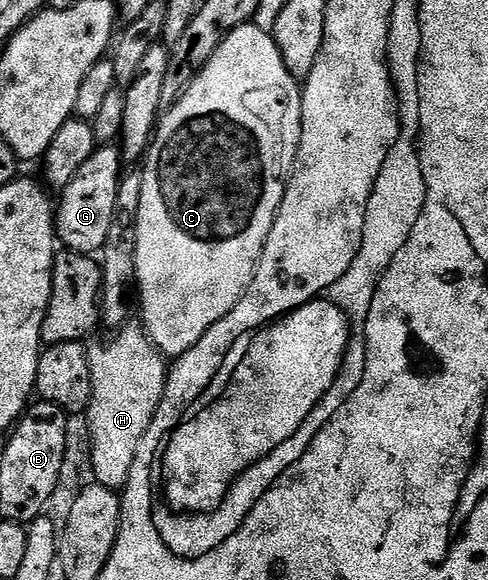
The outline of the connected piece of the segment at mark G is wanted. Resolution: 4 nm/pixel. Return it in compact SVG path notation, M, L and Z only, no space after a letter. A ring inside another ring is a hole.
M116 146L97 147L90 158L74 174L70 186L59 193L58 203L55 205L56 234L59 243L69 252L81 252L83 256L99 253L106 242L106 233L114 224L116 213L116 199L122 179L122 153Z

